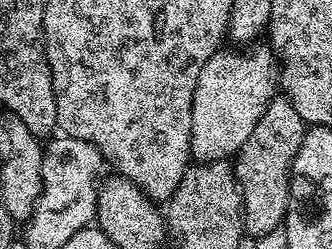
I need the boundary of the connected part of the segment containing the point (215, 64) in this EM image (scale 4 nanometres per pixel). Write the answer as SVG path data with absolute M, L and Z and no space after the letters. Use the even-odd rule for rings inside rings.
M219 50L214 53L212 58L208 58L208 62L204 62L204 66L200 70L200 78L196 78L196 90L192 94L192 130L190 134L190 155L195 161L203 164L210 164L214 160L230 160L238 155L239 150L244 146L244 142L248 142L248 134L252 134L252 130L256 130L256 122L260 122L260 118L266 113L268 102L273 100L276 95L276 60L269 51L258 52L255 56L249 56L246 52L226 52L227 50Z

